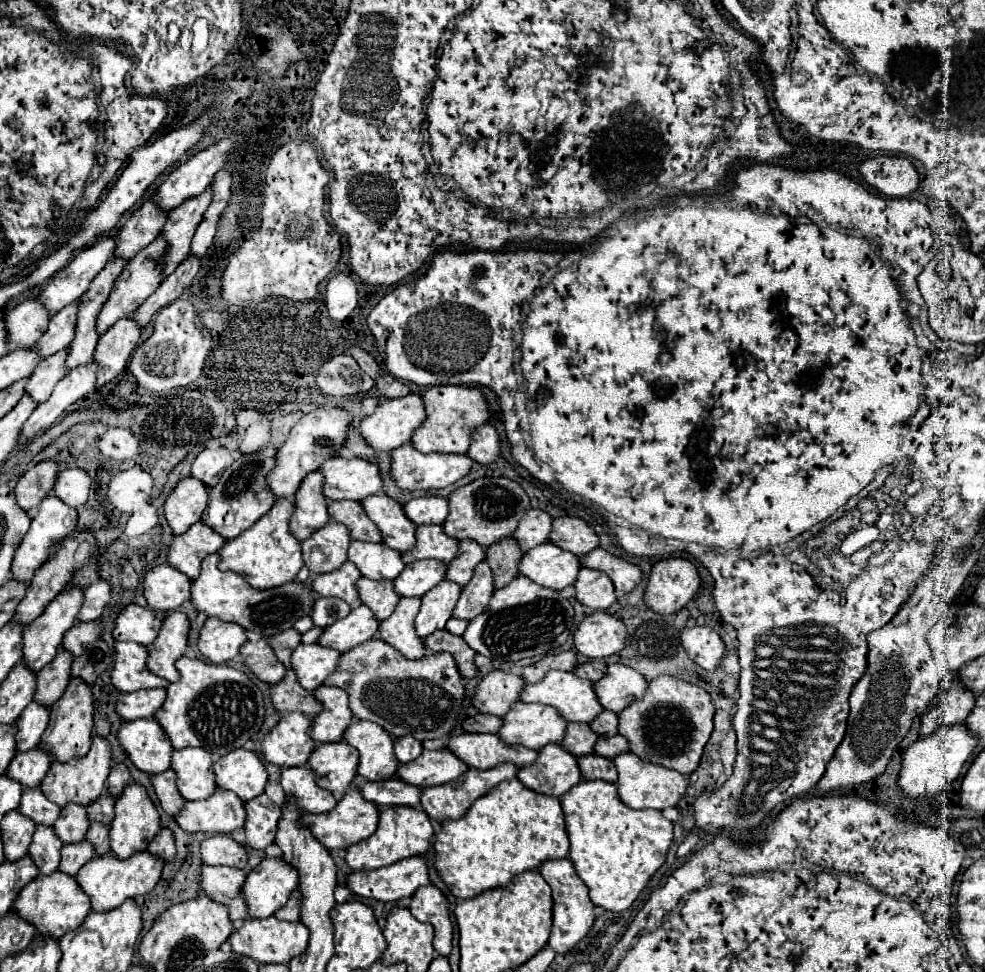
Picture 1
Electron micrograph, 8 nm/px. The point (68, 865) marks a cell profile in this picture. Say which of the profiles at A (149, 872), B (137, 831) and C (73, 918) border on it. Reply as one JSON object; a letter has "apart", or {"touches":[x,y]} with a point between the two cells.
{"A":{"touches":[84,864]},"B":"apart","C":{"touches":[66,873]}}

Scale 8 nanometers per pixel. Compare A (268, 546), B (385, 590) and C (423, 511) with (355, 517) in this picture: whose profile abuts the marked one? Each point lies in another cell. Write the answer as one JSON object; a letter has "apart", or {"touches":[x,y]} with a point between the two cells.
{"A":"apart","B":"apart","C":"apart"}

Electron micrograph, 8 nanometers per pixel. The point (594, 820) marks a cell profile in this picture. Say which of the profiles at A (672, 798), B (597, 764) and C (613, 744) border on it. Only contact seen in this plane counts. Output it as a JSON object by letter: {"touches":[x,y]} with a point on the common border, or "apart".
{"A":{"touches":[632,807]},"B":{"touches":[598,779]},"C":"apart"}

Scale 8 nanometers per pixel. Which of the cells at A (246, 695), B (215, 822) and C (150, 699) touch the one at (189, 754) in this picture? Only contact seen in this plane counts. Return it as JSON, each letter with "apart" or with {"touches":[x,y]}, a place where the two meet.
{"A":{"touches":[199,748]},"B":{"touches":[204,798]},"C":"apart"}

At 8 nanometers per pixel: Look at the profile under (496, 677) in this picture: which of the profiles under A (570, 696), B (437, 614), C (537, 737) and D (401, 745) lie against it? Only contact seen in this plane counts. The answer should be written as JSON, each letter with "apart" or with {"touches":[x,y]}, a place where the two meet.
{"A":{"touches":[520,692]},"B":"apart","C":{"touches":[510,708]},"D":"apart"}

